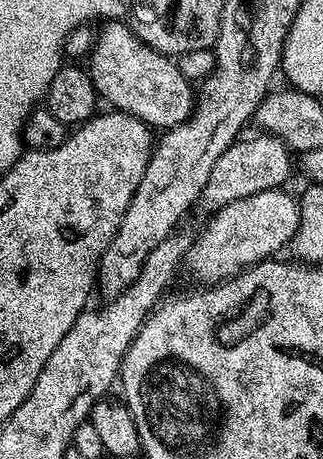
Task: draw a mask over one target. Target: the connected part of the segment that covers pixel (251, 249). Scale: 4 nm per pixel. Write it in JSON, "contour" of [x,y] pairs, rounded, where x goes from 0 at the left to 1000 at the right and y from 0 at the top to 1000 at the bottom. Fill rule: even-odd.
{"contour":[[[842,410],[839,414],[814,414],[802,423],[777,423],[777,431],[740,431],[728,440],[715,440],[703,449],[690,449],[687,453],[672,455],[669,462],[656,464],[653,475],[635,488],[635,499],[619,508],[616,503],[598,516],[598,534],[591,536],[591,545],[573,558],[573,575],[579,577],[579,593],[585,584],[585,593],[601,601],[604,608],[613,610],[613,621],[622,623],[656,623],[663,619],[684,617],[687,610],[706,610],[712,601],[734,601],[743,593],[755,593],[762,584],[777,584],[789,575],[808,573],[811,566],[830,566],[836,562],[854,560],[861,556],[858,549],[870,538],[904,534],[907,529],[907,512],[913,510],[913,501],[926,492],[926,484],[932,481],[932,447],[926,442],[923,429],[916,425],[904,427],[901,420],[882,418],[895,414],[873,414],[870,410]]]}

